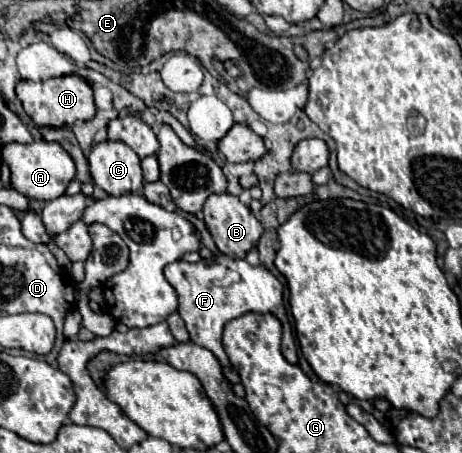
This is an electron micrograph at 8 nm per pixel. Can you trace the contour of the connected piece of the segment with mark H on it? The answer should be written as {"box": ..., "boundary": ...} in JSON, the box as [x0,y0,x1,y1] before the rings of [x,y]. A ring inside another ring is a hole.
{"box":[16,75,96,127],"boundary":[[[64,75],[56,79],[46,79],[46,81],[20,81],[16,85],[16,95],[28,113],[28,117],[38,125],[38,127],[64,127],[74,125],[76,121],[88,121],[96,113],[94,97],[92,97],[92,87],[88,85],[86,79],[78,75]]]}

